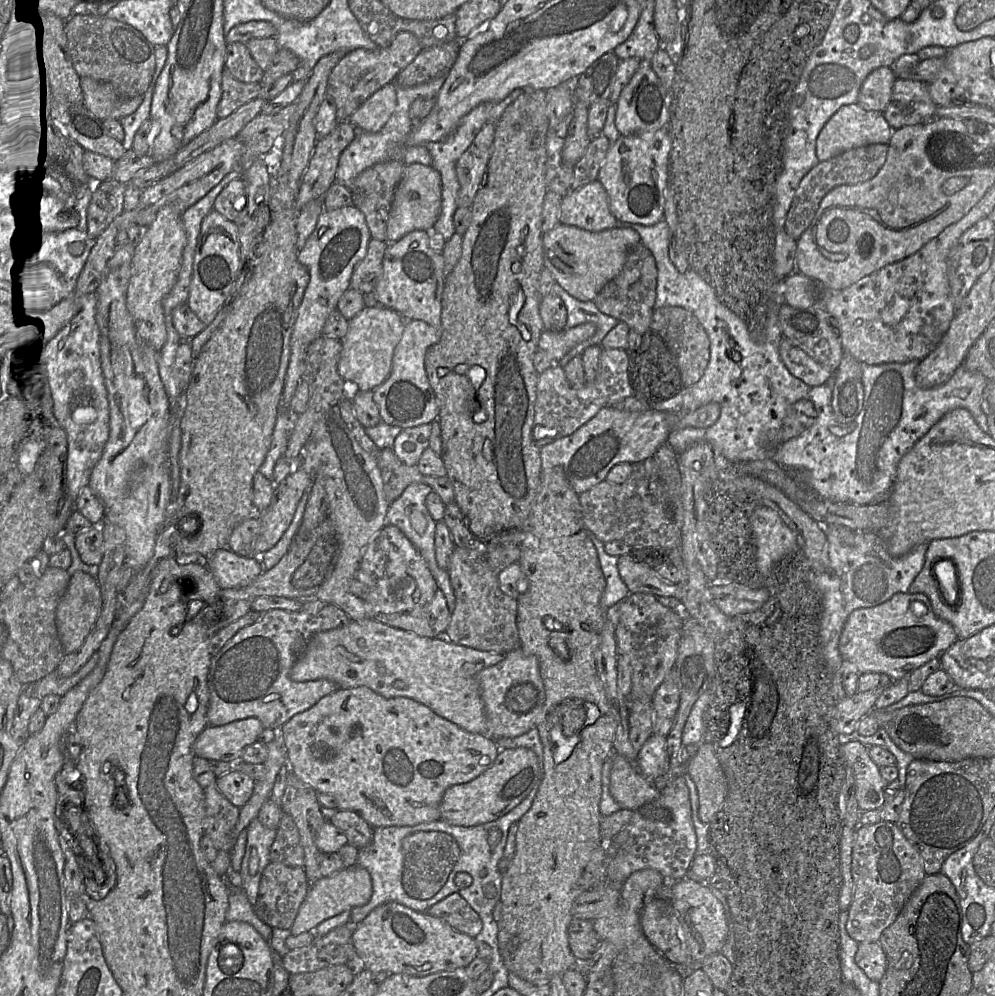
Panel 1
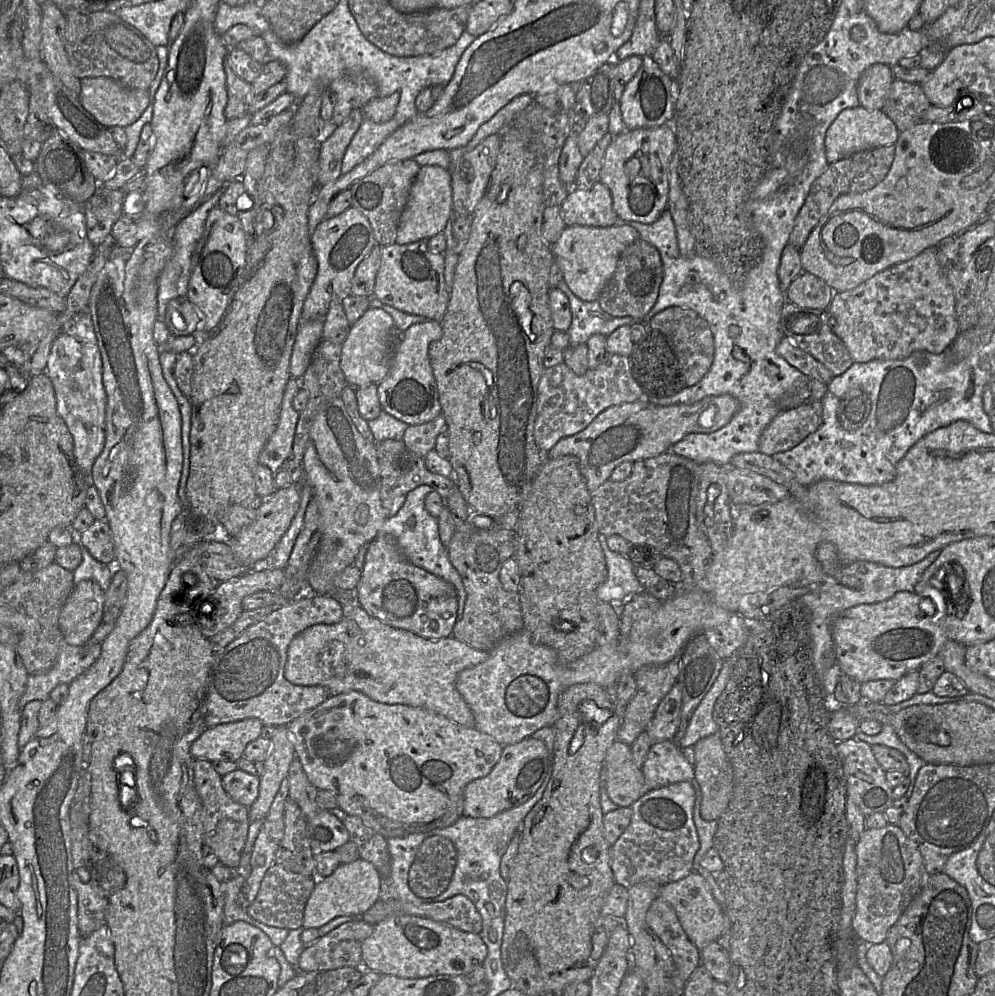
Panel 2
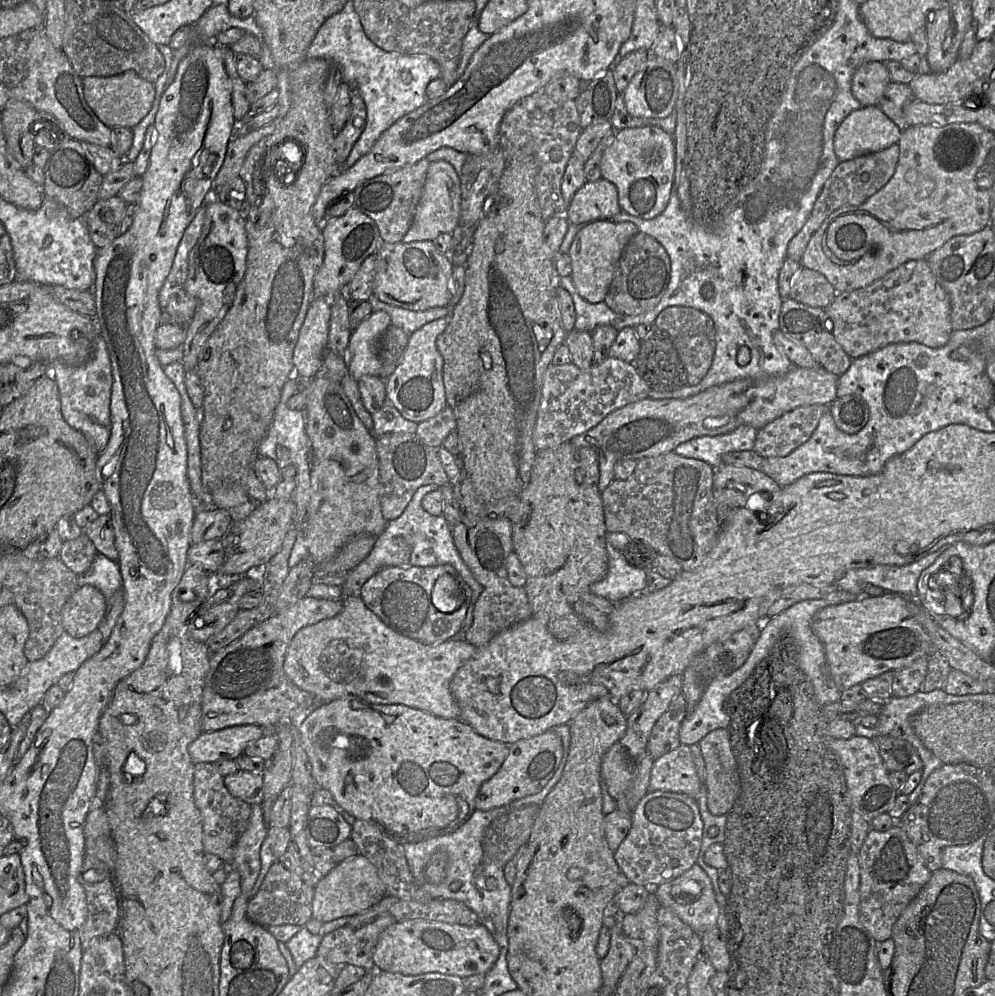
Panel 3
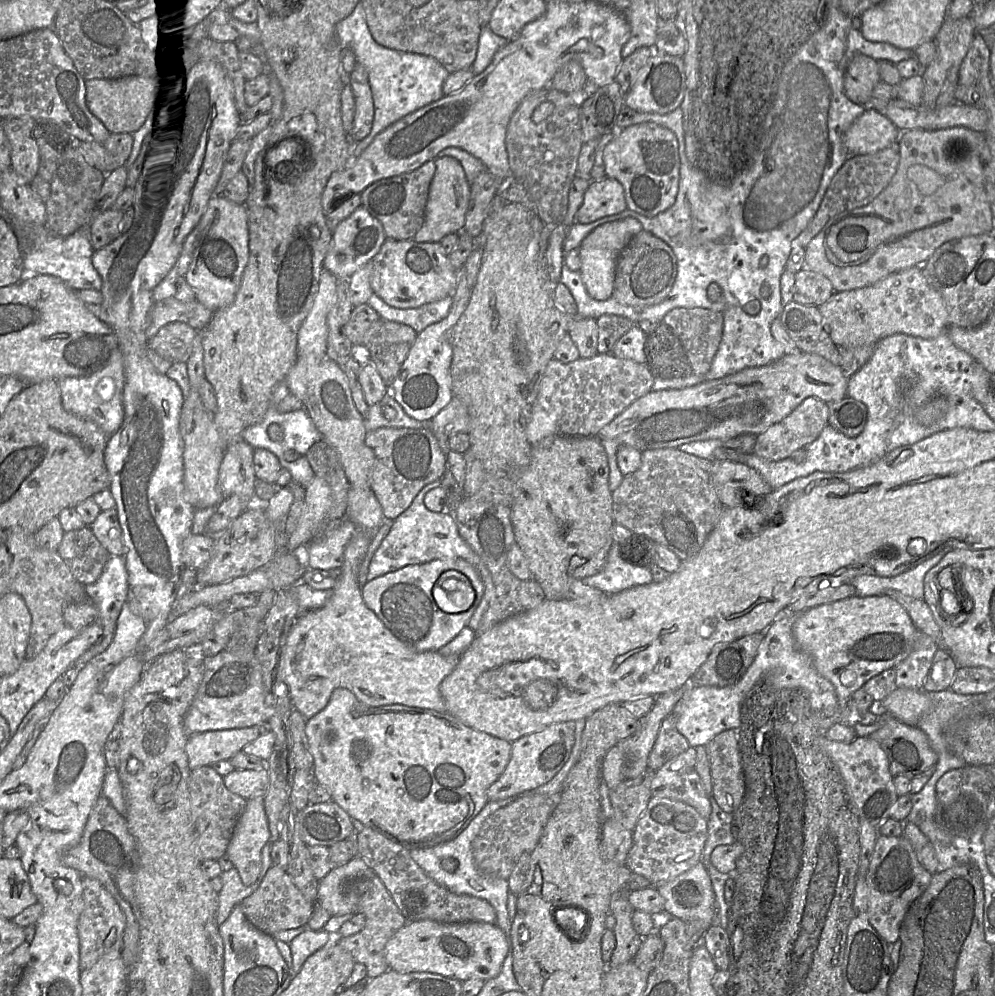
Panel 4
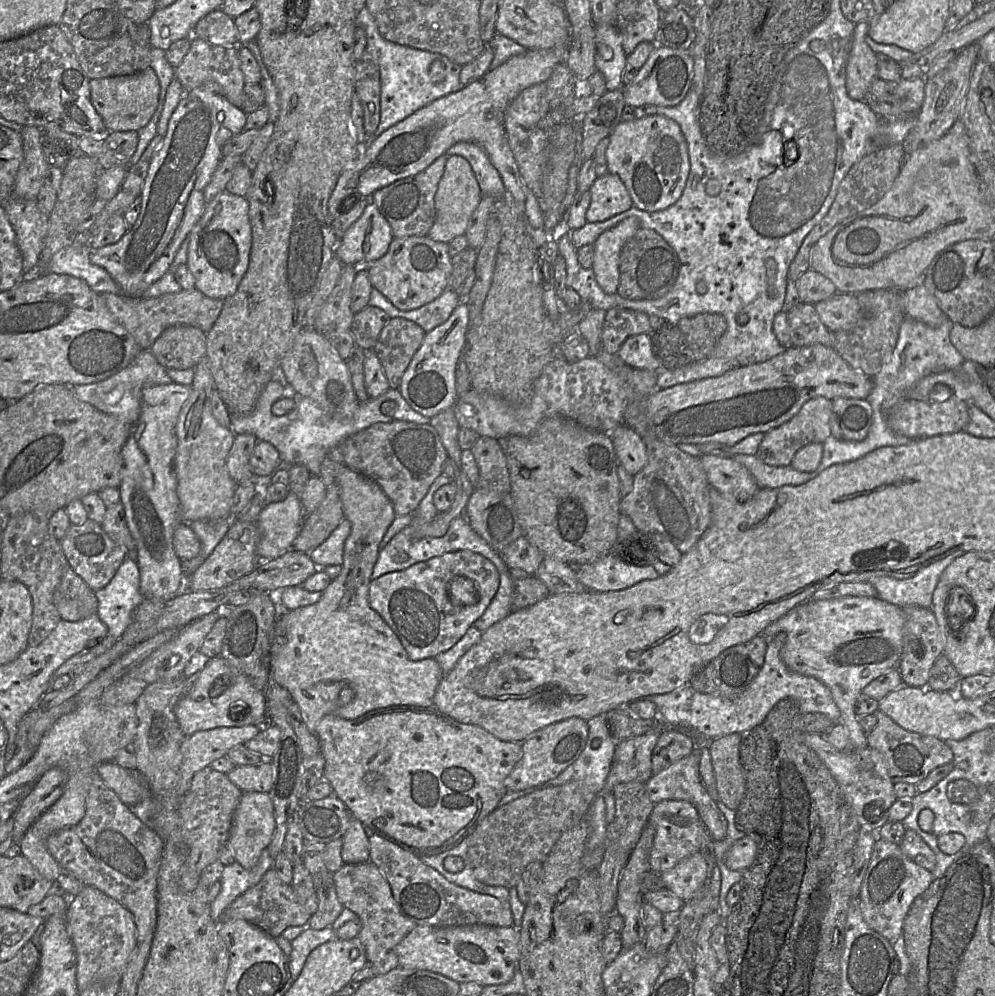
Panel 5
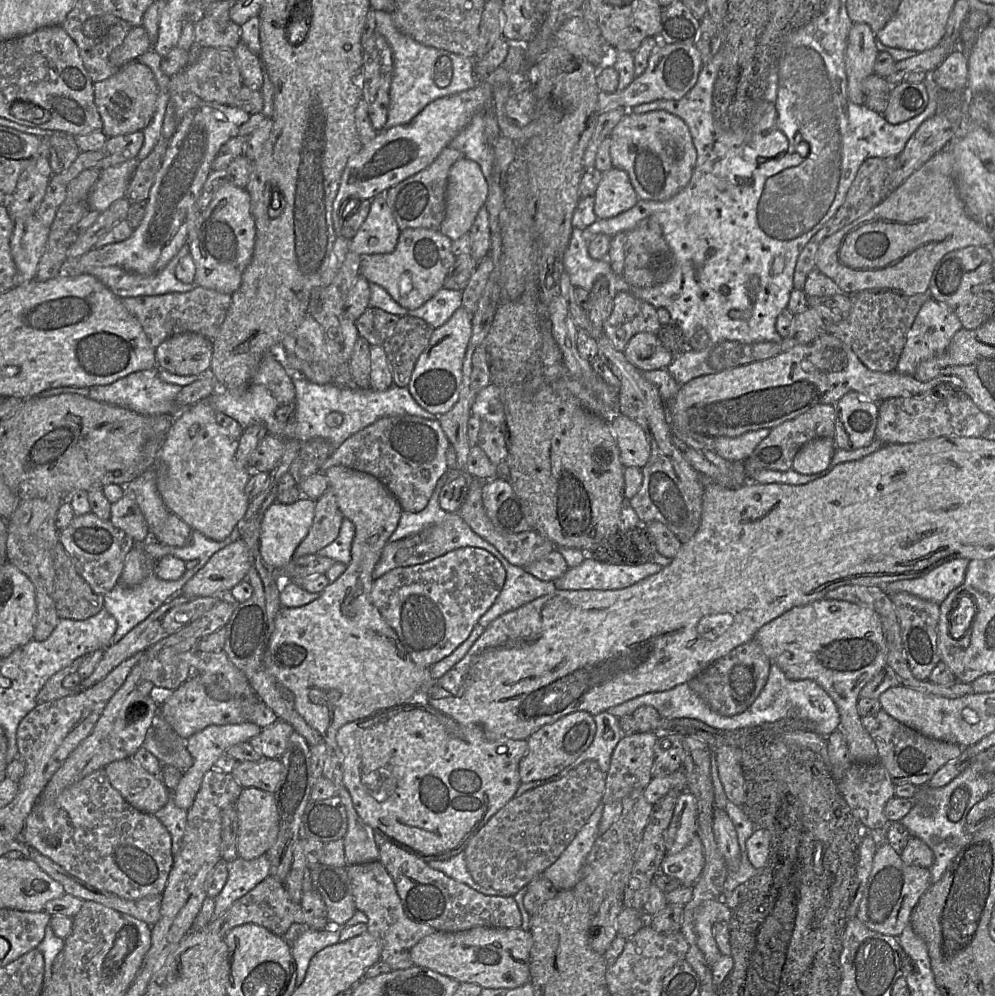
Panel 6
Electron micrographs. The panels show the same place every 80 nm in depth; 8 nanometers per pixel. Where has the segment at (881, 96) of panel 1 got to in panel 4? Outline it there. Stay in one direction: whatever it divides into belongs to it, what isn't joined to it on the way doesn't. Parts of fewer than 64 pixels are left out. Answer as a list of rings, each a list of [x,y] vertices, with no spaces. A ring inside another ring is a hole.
[[[857,53],[849,63],[844,76],[844,90],[854,103],[868,106],[875,85],[881,81],[878,61]]]

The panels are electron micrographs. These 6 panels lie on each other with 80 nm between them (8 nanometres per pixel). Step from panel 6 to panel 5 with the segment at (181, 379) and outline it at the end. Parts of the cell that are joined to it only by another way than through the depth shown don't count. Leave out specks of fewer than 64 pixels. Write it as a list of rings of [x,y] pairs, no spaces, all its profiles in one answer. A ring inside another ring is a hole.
[[[142,349],[135,359],[123,370],[115,375],[97,383],[85,385],[71,385],[70,388],[77,399],[94,406],[96,409],[123,420],[124,423],[133,425],[139,418],[141,411],[141,395],[145,387],[151,385],[164,385],[172,382],[190,386],[194,379],[194,369],[176,370],[165,368],[153,354]]]

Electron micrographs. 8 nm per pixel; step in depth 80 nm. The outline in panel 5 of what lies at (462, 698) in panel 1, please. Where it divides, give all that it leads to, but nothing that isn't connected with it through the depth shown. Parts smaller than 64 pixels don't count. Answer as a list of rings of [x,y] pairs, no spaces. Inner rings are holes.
[[[346,465],[338,473],[338,483],[344,515],[351,522],[341,572],[316,603],[294,610],[281,610],[273,629],[271,677],[289,691],[309,731],[315,731],[318,722],[331,713],[343,719],[355,719],[372,710],[394,705],[432,707],[435,691],[445,675],[435,658],[411,660],[399,638],[369,604],[369,585],[380,543],[396,517],[393,503],[376,482]],[[344,687],[353,690],[354,698],[347,705],[338,707],[337,699]]]

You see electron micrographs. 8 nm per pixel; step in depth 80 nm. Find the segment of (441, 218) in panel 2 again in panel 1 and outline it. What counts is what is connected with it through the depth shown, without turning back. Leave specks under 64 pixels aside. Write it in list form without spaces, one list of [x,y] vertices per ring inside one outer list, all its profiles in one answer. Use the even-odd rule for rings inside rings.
[[[405,165],[403,176],[395,190],[388,216],[386,235],[389,243],[396,242],[415,230],[432,231],[441,211],[441,177],[432,166]]]

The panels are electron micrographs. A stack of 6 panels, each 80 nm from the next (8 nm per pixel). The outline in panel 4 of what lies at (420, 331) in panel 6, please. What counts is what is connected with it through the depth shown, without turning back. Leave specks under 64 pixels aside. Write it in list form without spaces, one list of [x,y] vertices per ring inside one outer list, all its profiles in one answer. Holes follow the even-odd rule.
[[[384,321],[369,343],[365,355],[388,387],[397,377],[417,334],[408,325]]]

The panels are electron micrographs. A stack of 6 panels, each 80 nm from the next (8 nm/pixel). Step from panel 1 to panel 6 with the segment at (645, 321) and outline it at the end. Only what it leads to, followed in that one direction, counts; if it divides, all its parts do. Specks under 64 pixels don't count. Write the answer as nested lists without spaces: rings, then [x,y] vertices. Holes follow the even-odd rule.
[[[647,217],[627,232],[624,243],[624,268],[622,276],[634,287],[649,288],[665,283],[675,268],[675,258],[666,243],[660,224],[654,217]]]

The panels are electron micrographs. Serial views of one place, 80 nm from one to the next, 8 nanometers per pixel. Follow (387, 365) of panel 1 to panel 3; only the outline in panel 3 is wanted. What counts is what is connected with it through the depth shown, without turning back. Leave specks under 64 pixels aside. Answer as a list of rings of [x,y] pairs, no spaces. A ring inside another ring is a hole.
[[[372,311],[351,333],[346,352],[348,374],[355,380],[362,376],[379,376],[379,340],[391,325],[390,316],[385,311]]]

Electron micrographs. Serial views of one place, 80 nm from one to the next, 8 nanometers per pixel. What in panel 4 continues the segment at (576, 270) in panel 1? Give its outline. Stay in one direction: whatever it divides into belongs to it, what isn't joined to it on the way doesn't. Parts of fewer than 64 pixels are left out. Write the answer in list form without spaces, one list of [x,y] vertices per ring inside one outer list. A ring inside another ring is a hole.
[[[627,217],[597,226],[582,240],[578,247],[581,260],[578,272],[588,294],[592,298],[604,301],[611,297],[618,255],[630,239],[641,230],[642,225],[637,219]]]

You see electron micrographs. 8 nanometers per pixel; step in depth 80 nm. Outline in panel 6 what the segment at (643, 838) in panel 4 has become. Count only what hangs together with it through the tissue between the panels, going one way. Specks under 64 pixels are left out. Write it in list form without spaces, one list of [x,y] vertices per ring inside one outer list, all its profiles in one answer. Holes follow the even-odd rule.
[[[682,791],[675,804],[673,816],[665,832],[666,854],[682,850],[697,834],[697,804],[693,794]]]

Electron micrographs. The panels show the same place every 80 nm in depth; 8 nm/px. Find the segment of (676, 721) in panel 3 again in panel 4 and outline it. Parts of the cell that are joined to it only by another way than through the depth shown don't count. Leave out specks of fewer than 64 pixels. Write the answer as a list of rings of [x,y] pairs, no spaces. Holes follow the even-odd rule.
[[[670,714],[662,721],[648,757],[648,768],[652,771],[658,770],[666,762],[683,753],[689,747],[690,745],[685,737],[676,728],[674,716]]]

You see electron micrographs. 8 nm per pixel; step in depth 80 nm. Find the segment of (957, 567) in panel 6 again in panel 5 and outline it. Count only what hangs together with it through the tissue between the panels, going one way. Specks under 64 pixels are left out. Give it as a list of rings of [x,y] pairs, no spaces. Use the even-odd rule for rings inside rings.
[[[957,551],[933,562],[910,578],[876,577],[871,580],[871,584],[877,591],[877,597],[903,609],[909,606],[930,608],[933,592],[941,574],[955,558],[963,553],[965,552]]]

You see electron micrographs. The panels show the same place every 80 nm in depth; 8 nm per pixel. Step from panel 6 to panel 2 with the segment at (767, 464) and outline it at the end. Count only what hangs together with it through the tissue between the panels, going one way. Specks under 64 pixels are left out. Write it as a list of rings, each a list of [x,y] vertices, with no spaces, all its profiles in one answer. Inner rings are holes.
[[[821,401],[782,411],[761,433],[758,452],[772,456],[775,453],[789,450],[814,432],[821,422]]]

